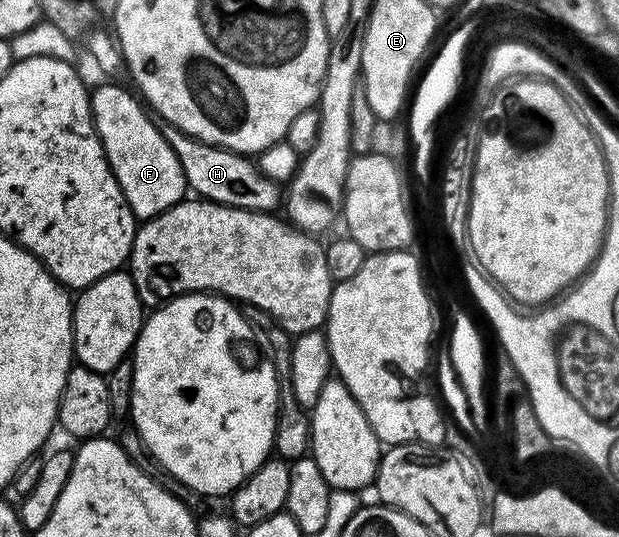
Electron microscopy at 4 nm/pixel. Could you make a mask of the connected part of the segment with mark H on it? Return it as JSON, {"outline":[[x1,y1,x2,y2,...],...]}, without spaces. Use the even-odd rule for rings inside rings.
{"outline":[[163,119,156,121,161,138,175,150,175,158,179,158,179,166,183,166,186,185,193,188,203,200,214,200,216,204,226,204,232,208,242,208,252,212,272,213,283,204,283,188,278,181,267,178,256,163,253,164,248,155,233,152,229,148,220,148,214,144,204,144,183,130,171,126,171,122]]}

